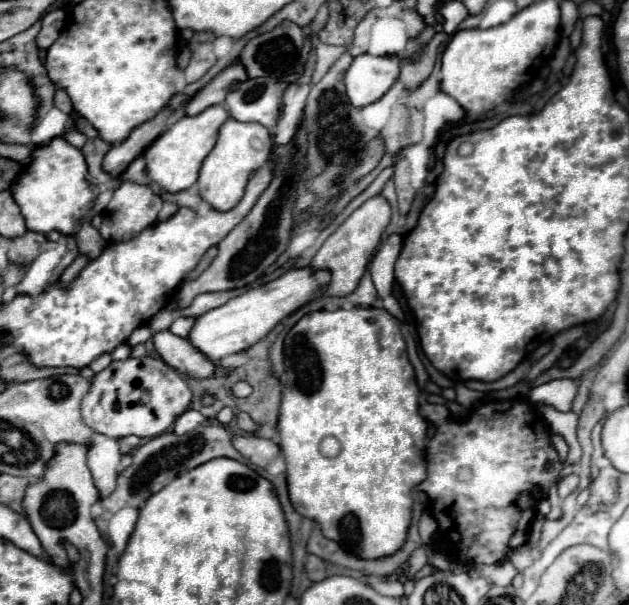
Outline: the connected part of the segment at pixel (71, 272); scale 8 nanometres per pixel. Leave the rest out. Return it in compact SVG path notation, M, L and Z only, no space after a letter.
M79 256L79 258L77 258L77 260L63 272L63 276L59 278L59 280L61 280L59 286L61 286L61 288L67 288L67 286L77 278L77 274L85 268L85 262L87 262L87 258L85 258L85 256Z

